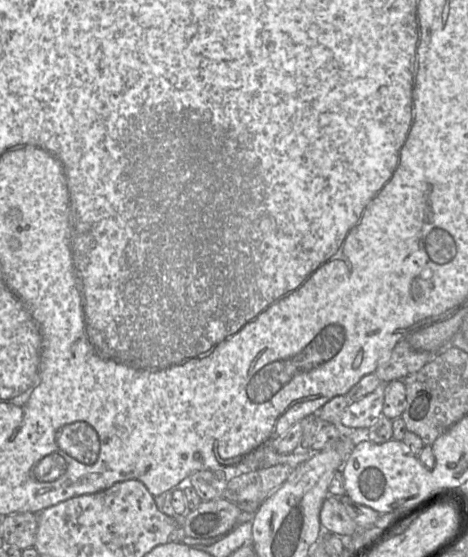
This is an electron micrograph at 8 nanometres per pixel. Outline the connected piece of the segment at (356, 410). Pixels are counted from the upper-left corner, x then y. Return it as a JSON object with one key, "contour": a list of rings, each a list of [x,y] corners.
{"contour":[[[380,385],[370,394],[350,403],[336,423],[342,430],[368,429],[382,415],[385,386]]]}

